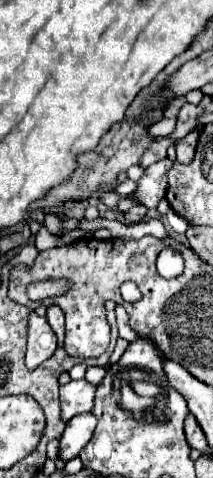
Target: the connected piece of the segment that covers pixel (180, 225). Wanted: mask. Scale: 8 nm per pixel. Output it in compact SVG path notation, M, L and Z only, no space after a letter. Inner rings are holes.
M170 210L167 213L166 217L167 217L167 221L173 231L175 231L179 234L184 234L187 231L187 229L189 227L189 223L188 223L188 221L186 221L186 219L175 214L175 212L172 210Z

